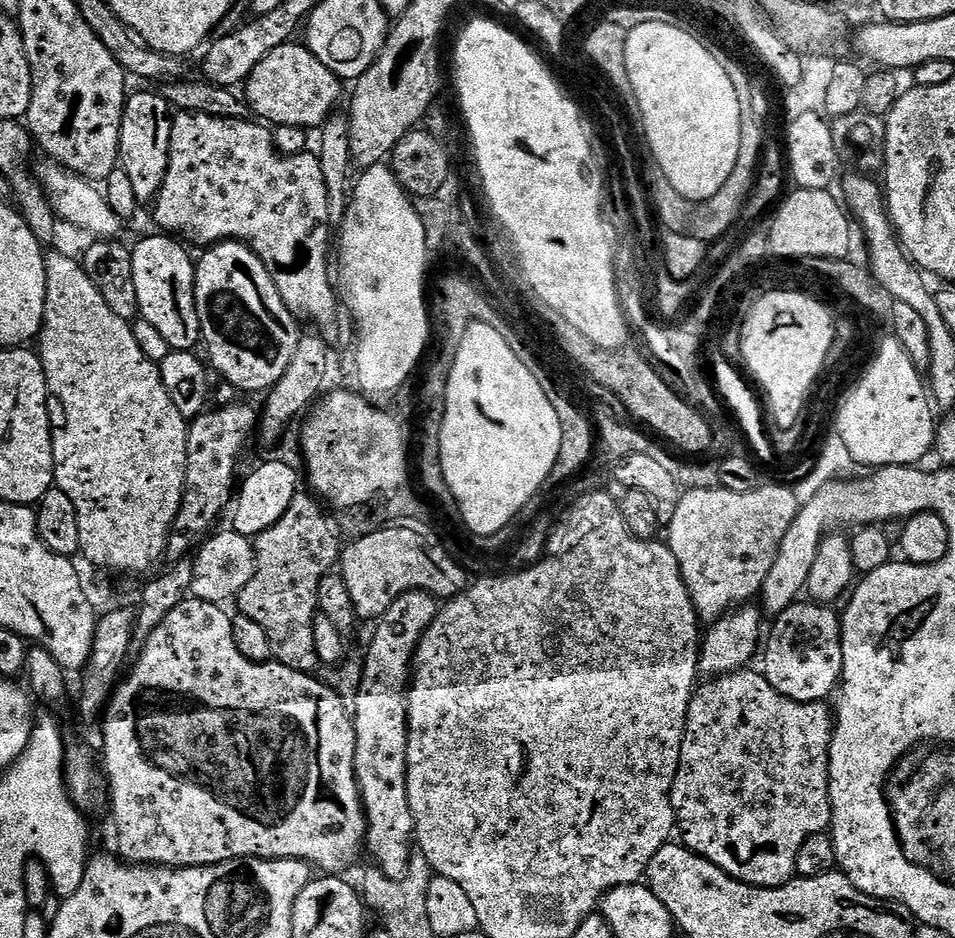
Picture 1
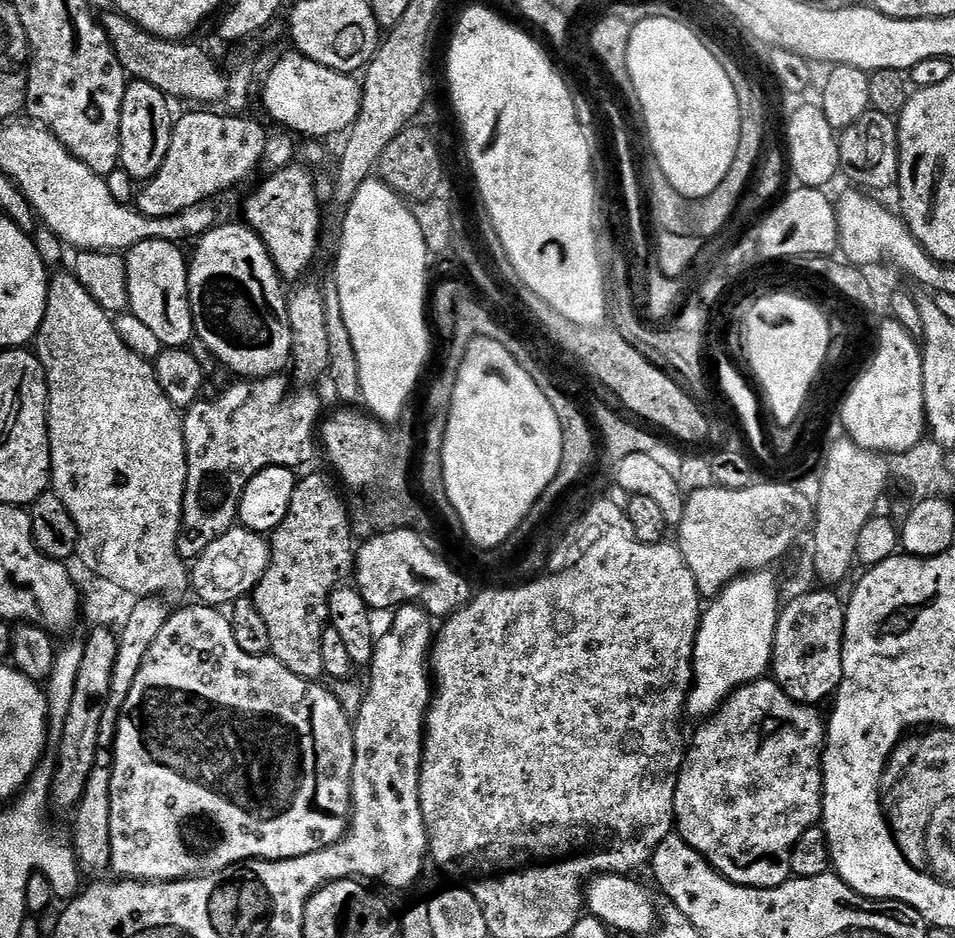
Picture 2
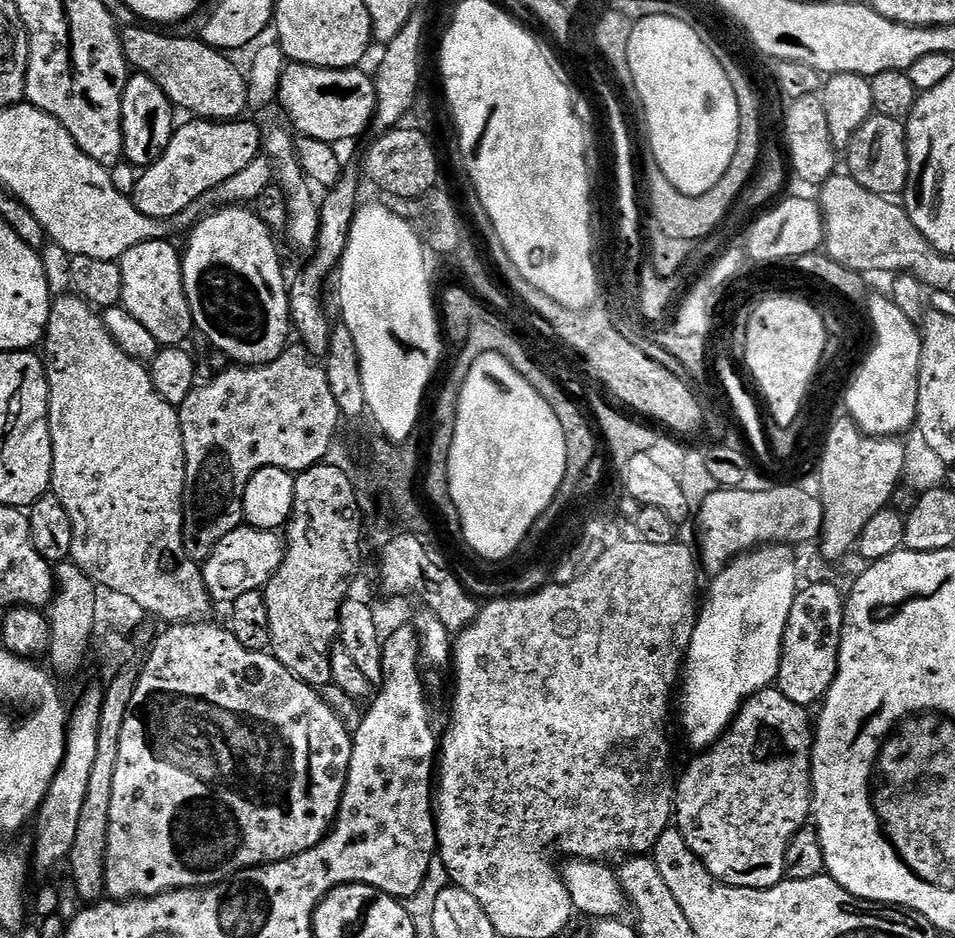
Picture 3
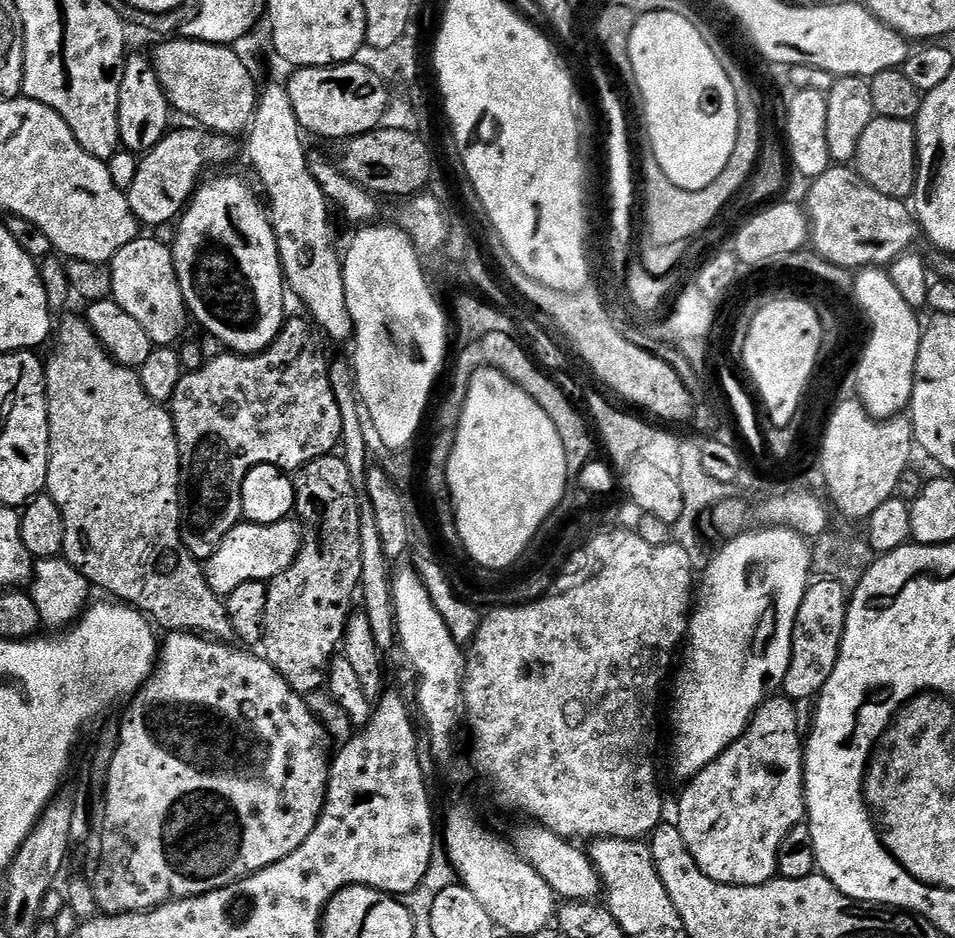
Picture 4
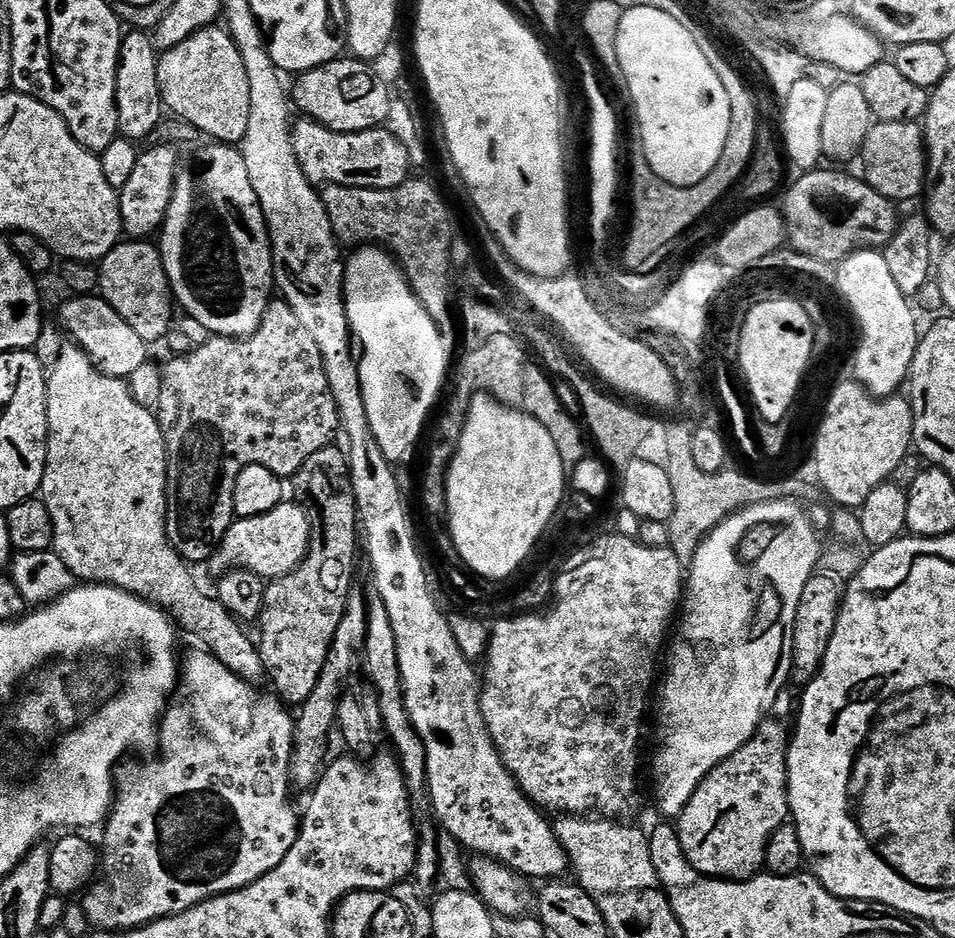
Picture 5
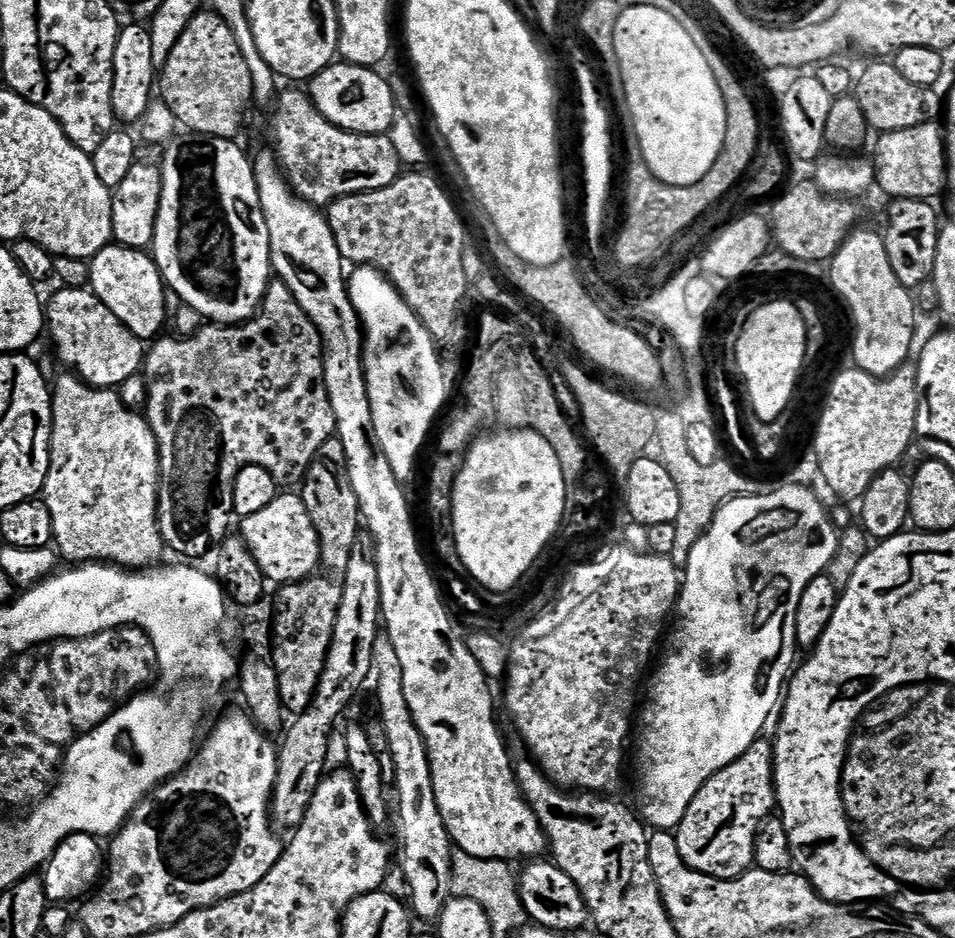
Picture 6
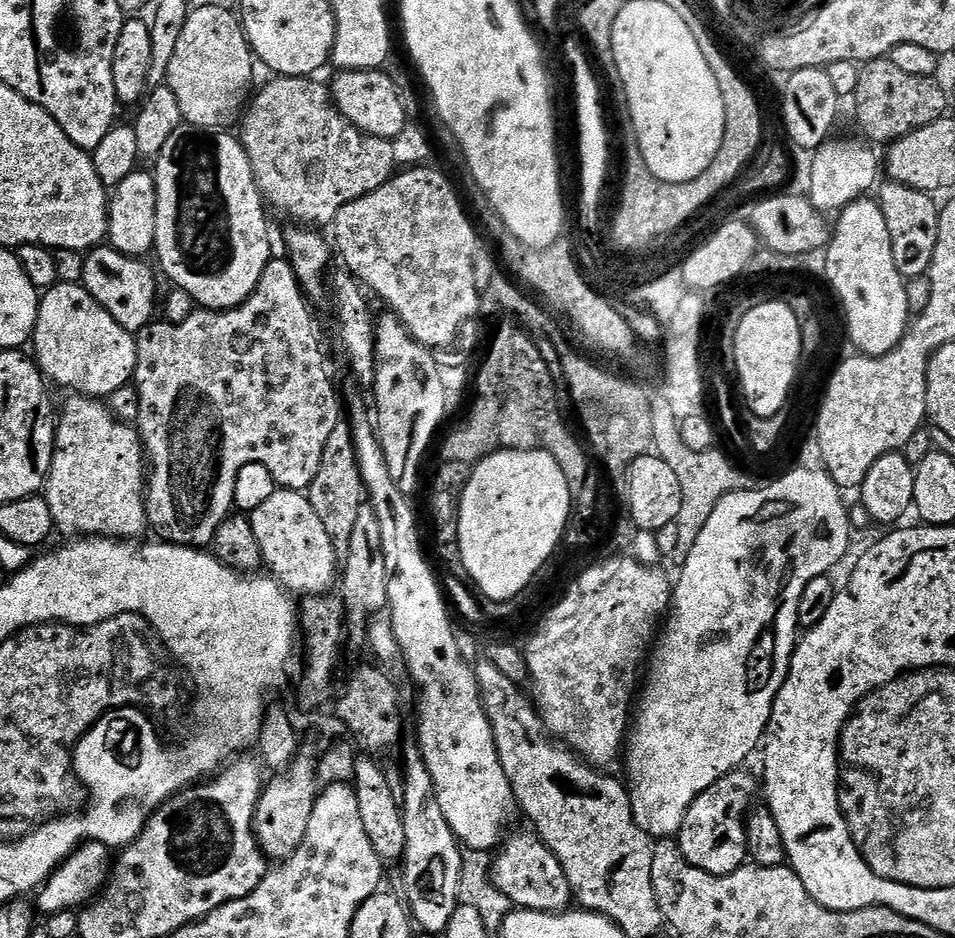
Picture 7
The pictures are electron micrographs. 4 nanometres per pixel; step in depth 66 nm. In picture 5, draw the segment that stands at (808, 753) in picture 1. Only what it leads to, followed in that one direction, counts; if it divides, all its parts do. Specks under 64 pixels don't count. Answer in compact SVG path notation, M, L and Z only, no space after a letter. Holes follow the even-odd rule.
M765 718L738 751L710 770L678 817L684 857L704 876L743 880L757 875L765 867L764 855L770 838L789 819L790 728L772 719Z

